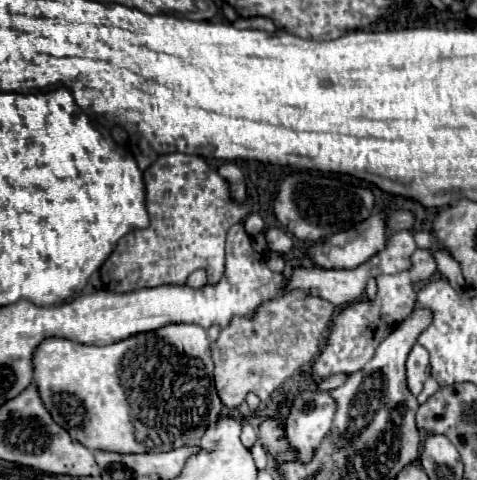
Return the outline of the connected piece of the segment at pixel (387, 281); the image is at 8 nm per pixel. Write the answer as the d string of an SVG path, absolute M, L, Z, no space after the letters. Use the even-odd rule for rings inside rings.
M418 248L410 258L410 268L402 270L400 274L378 276L378 294L374 300L360 300L346 308L342 308L330 326L330 334L322 352L314 358L314 364L308 372L316 384L334 376L334 374L354 374L362 370L372 358L378 344L392 332L392 328L402 322L416 306L416 286L420 282L430 280L438 274L438 266L434 260L434 252L430 248Z

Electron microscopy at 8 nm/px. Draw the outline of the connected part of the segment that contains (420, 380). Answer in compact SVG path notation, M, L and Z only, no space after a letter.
M414 344L406 362L406 376L408 376L410 392L418 396L424 386L424 380L430 376L430 362L428 362L428 352L424 346Z

